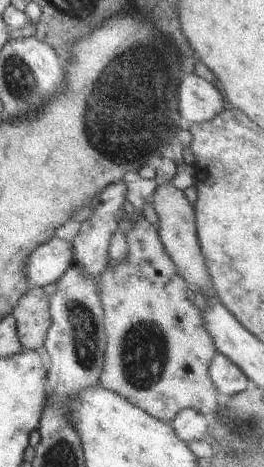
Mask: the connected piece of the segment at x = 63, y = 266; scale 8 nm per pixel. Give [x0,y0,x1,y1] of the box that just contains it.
[27,237,72,288]

